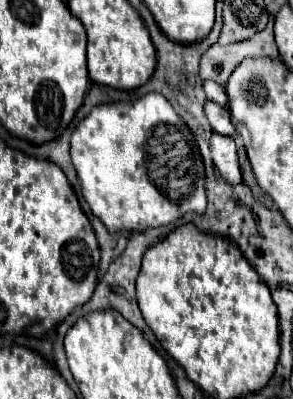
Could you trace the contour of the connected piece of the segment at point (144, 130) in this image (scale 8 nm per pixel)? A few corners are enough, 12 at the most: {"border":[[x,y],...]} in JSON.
{"border":[[162,94],[96,106],[70,154],[110,234],[206,212]]}

